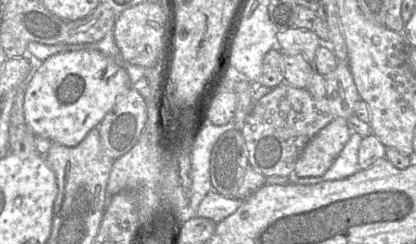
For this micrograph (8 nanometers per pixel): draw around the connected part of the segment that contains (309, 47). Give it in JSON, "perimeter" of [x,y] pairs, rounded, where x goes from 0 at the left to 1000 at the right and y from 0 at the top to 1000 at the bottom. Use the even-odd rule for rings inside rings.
{"perimeter":[[[700,111],[663,139],[666,189],[685,221],[726,221],[752,258],[772,164],[752,123]]]}

